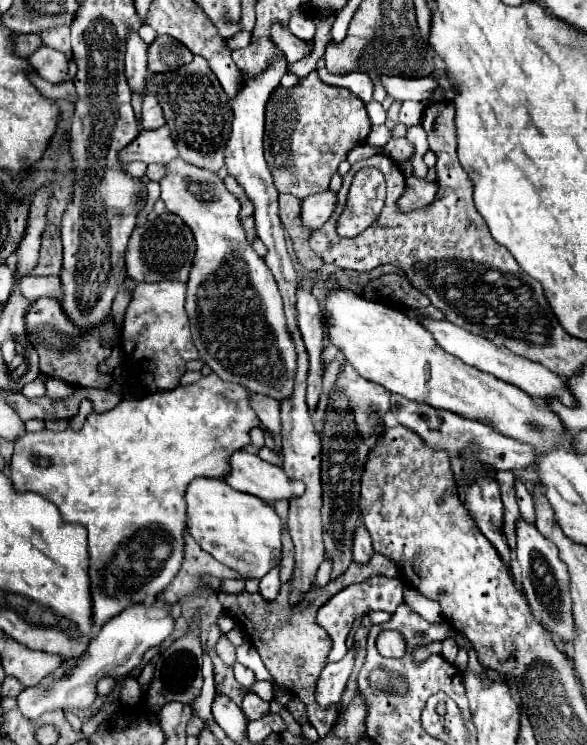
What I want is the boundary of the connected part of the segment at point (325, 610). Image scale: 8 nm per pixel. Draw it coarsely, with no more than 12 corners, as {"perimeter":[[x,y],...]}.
{"perimeter":[[384,575],[342,589],[318,609],[316,623],[333,646],[327,663],[346,655],[356,617],[394,613],[404,583]]}

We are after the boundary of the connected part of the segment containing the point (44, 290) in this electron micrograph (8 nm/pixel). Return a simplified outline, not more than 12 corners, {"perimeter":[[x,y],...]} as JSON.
{"perimeter":[[24,277],[20,293],[28,301],[62,297],[58,277]]}

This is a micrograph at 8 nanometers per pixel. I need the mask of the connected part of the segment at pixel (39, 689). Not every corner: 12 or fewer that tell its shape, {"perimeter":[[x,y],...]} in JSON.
{"perimeter":[[164,601],[128,607],[16,699],[26,717],[96,701],[174,629]]}

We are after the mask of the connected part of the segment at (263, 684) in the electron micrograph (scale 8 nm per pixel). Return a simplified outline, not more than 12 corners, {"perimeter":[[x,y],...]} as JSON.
{"perimeter":[[268,681],[252,683],[250,693],[262,701],[272,701],[272,685]]}

